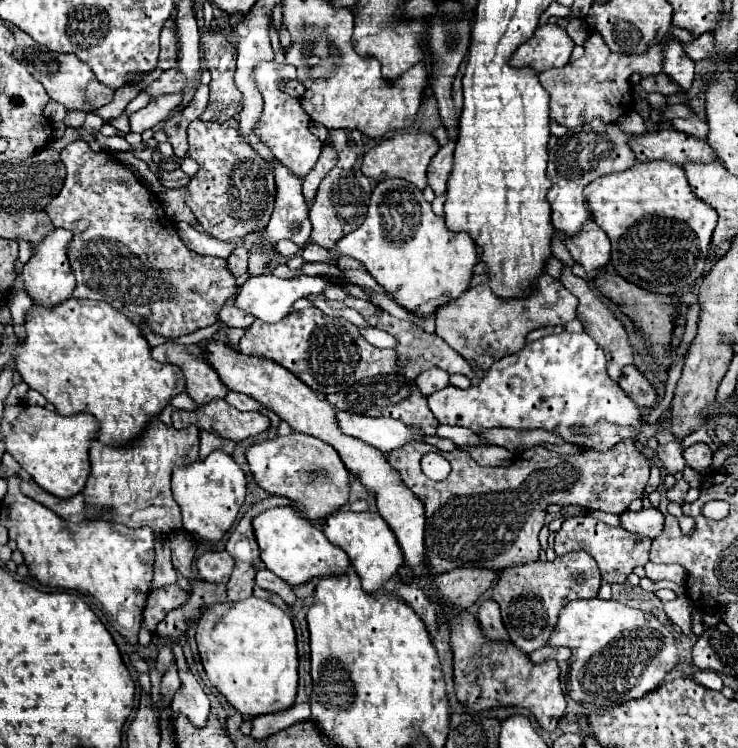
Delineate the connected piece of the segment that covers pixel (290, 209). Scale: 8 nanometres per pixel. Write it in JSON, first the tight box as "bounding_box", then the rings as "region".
{"bounding_box":[256,164,310,248],"region":[[[282,164],[276,166],[274,172],[276,178],[276,202],[274,202],[274,214],[268,222],[268,228],[256,246],[274,246],[278,240],[286,238],[296,242],[300,248],[310,238],[310,220],[308,220],[308,208],[302,196],[302,182],[294,174],[290,174]]]}

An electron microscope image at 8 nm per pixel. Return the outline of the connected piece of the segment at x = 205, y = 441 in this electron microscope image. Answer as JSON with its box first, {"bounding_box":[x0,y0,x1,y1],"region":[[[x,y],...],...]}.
{"bounding_box":[200,432,236,458],"region":[[[200,432],[200,456],[202,458],[206,458],[212,450],[218,450],[218,448],[232,454],[234,446],[236,444],[232,440],[226,440],[226,438],[222,438],[222,436],[214,434],[214,432]]]}

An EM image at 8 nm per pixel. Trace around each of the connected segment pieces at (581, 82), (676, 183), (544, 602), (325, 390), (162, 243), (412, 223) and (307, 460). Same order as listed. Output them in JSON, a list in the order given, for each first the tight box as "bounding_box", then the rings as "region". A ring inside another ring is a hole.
[{"bounding_box":[538,32,662,128],"region":[[[592,32],[592,36],[584,44],[584,56],[580,60],[568,62],[562,68],[550,68],[538,74],[540,84],[550,94],[550,118],[554,118],[558,124],[566,128],[576,128],[592,118],[600,118],[604,122],[616,122],[622,114],[630,111],[634,101],[628,76],[632,72],[638,72],[642,76],[658,74],[662,70],[662,54],[660,46],[650,46],[640,56],[626,56],[626,54],[614,54],[604,44],[602,36],[598,32]]]},{"bounding_box":[584,160,718,294],"region":[[[666,160],[638,162],[632,168],[592,180],[584,188],[592,220],[612,242],[614,270],[624,280],[656,294],[678,294],[704,272],[718,214],[694,196],[682,166]]]},{"bounding_box":[492,552,600,654],"region":[[[570,552],[554,562],[534,562],[510,566],[500,572],[492,598],[500,604],[506,632],[522,652],[530,654],[548,644],[556,628],[560,610],[576,598],[594,598],[600,588],[600,572],[596,562],[586,552]]]},{"bounding_box":[238,308,398,396],"region":[[[318,308],[292,312],[276,324],[266,324],[256,318],[254,324],[244,330],[238,348],[242,354],[262,356],[278,362],[324,396],[340,392],[362,378],[398,374],[398,356],[394,350],[380,350],[368,344],[354,324],[340,318],[330,318]]]},{"bounding_box":[46,140,236,338],"region":[[[74,140],[62,148],[60,160],[66,166],[66,182],[60,194],[46,206],[54,226],[74,232],[68,244],[68,258],[76,276],[74,298],[104,300],[122,310],[136,326],[148,326],[154,334],[164,338],[178,338],[206,328],[218,320],[220,306],[234,294],[236,282],[226,268],[226,260],[218,256],[200,256],[184,246],[176,226],[168,220],[158,198],[110,152],[92,152],[86,140]]]},{"bounding_box":[328,178,478,316],"region":[[[386,178],[378,182],[372,190],[364,224],[354,232],[342,236],[338,244],[328,252],[336,260],[342,256],[352,256],[360,260],[366,266],[368,274],[372,274],[378,280],[378,284],[382,284],[388,292],[396,294],[396,302],[402,308],[408,308],[420,316],[428,316],[438,306],[448,304],[462,292],[466,292],[474,264],[478,262],[474,240],[466,232],[452,232],[450,228],[446,228],[444,218],[432,212],[432,206],[424,200],[422,190],[418,190],[414,184],[402,178]]]},{"bounding_box":[246,432,350,520],"region":[[[292,432],[288,436],[274,436],[268,440],[262,440],[258,444],[248,446],[246,460],[250,466],[250,472],[254,474],[254,480],[260,488],[264,488],[270,494],[286,496],[296,502],[296,510],[310,520],[326,518],[334,510],[346,504],[348,500],[348,476],[350,472],[342,464],[338,452],[308,434]]]}]

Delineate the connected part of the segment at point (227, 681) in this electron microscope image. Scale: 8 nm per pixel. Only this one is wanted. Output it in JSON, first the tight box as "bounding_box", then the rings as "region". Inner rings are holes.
{"bounding_box":[196,596,298,716],"region":[[[250,596],[238,602],[212,604],[204,610],[196,628],[198,652],[202,666],[208,674],[212,686],[244,716],[260,716],[284,710],[292,706],[298,688],[298,652],[296,652],[296,634],[290,616],[276,604]]]}

